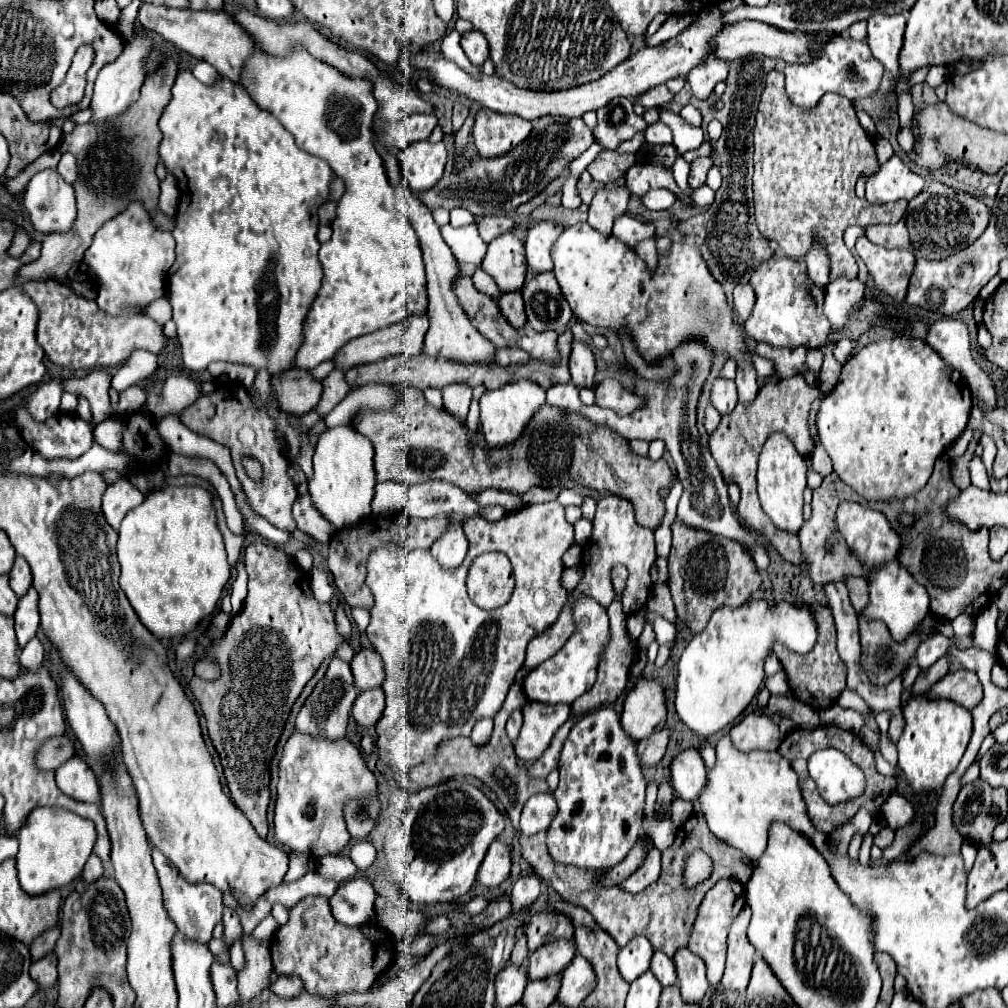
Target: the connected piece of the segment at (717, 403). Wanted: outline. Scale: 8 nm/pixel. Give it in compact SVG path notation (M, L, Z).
M719 377L713 383L711 389L711 405L719 411L719 413L729 413L731 409L735 409L737 405L737 389L735 389L735 381L733 379L723 379Z

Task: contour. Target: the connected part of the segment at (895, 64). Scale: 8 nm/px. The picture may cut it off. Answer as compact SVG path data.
M875 13L875 17L867 19L867 25L869 25L867 43L871 47L873 57L877 57L883 63L883 67L897 79L901 71L899 53L903 47L905 17Z

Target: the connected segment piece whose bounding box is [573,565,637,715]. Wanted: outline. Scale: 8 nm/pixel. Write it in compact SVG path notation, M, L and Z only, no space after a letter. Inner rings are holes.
M616 565L611 571L613 587L617 593L617 599L607 607L609 621L611 621L611 641L609 641L609 647L607 647L607 651L603 653L603 659L601 659L601 663L599 663L599 673L597 673L595 685L593 685L587 693L583 693L581 697L577 697L575 703L573 703L573 711L575 711L577 715L585 715L585 713L591 711L591 709L597 709L597 707L601 707L601 705L613 703L613 701L623 693L625 683L627 683L627 679L629 679L629 669L631 669L631 665L633 665L633 661L635 661L635 655L637 655L637 641L633 639L633 635L631 635L629 629L627 629L627 615L623 613L623 607L621 607L620 601L620 596L625 587L628 575L627 569L623 569L621 565Z

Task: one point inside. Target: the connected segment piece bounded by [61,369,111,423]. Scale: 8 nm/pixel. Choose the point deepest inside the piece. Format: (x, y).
(94, 386)

